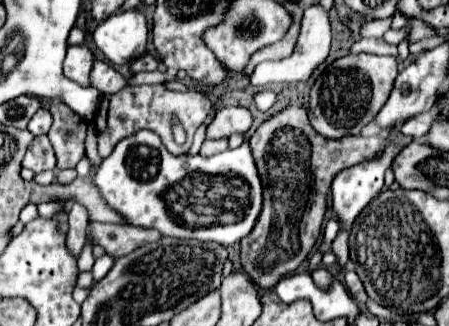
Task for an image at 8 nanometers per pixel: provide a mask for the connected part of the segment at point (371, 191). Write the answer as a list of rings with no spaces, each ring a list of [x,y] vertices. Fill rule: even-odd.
[[[401,133],[397,137],[389,137],[389,147],[379,159],[359,163],[357,167],[349,167],[349,169],[341,171],[339,175],[335,175],[333,185],[331,185],[331,209],[333,209],[333,215],[339,221],[341,229],[349,229],[353,225],[353,221],[357,219],[357,215],[383,191],[383,175],[391,167],[393,155],[397,155],[397,151],[403,145],[407,145],[409,141],[411,141],[409,136],[401,135]]]

